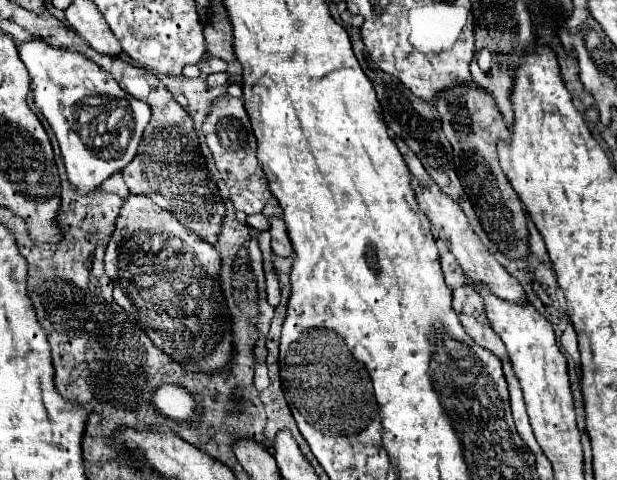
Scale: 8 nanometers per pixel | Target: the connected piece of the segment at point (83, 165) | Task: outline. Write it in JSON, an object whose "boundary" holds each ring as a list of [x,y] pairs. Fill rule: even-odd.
{"boundary":[[[30,39],[26,43],[20,43],[18,53],[32,79],[34,103],[40,109],[40,113],[46,117],[48,125],[52,127],[60,143],[68,181],[74,183],[80,193],[88,193],[96,189],[100,183],[104,183],[108,177],[112,177],[114,173],[120,173],[136,157],[138,145],[142,141],[142,133],[150,123],[150,105],[142,103],[140,99],[134,99],[132,95],[128,99],[126,91],[122,91],[118,81],[102,67],[98,67],[94,61],[86,59],[82,53],[48,47],[48,43],[42,43],[42,39]]]}

